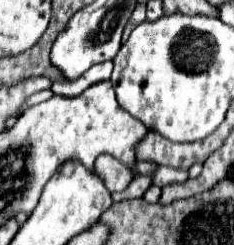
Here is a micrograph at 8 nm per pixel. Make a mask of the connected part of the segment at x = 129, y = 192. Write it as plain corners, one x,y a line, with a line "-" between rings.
153,172
151,174
145,174
145,176
135,176
127,190
113,194
113,202
121,202
125,198
141,198
151,184
153,184

